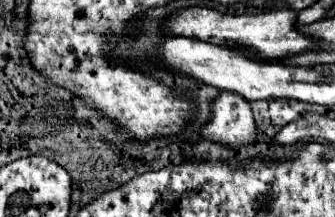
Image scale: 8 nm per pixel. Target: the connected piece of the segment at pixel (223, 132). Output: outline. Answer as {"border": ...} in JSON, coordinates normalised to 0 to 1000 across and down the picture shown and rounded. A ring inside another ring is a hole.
{"border":[[[657,419],[627,484],[633,548],[597,585],[597,631],[687,687],[752,668],[764,650],[758,539],[722,539],[722,502],[746,502],[722,438]]]}

